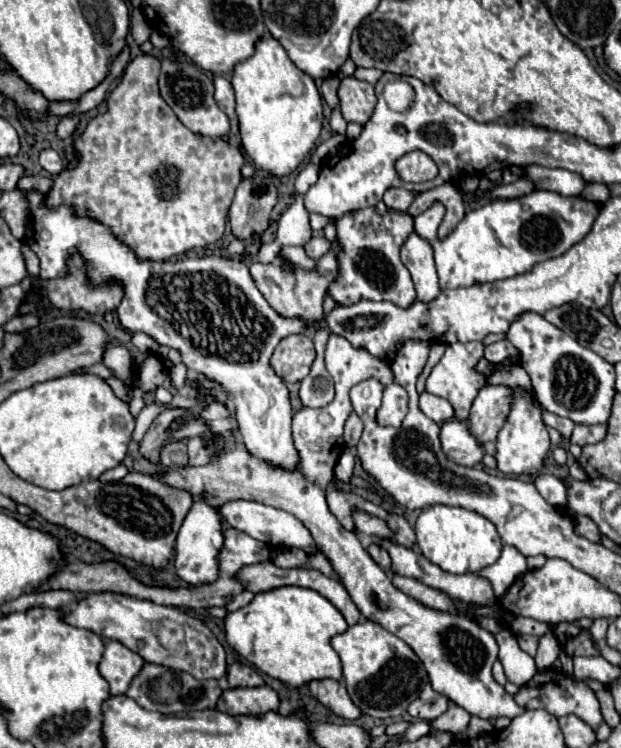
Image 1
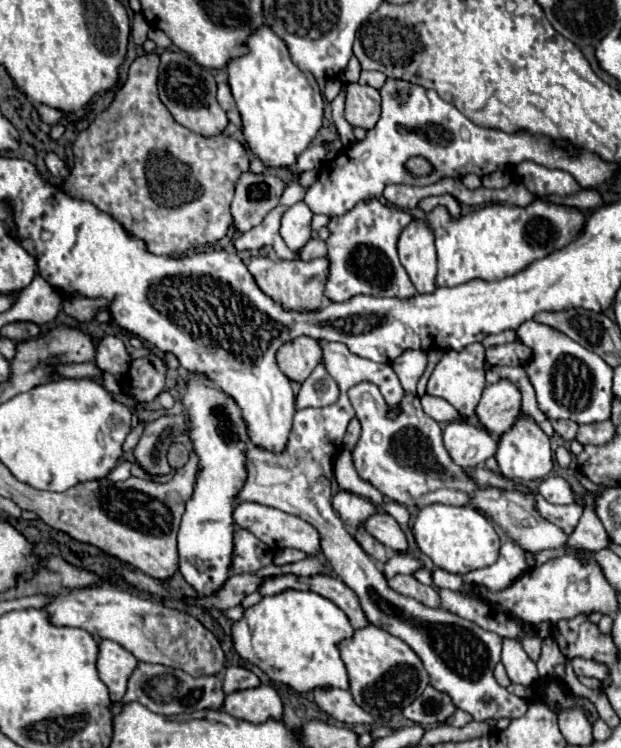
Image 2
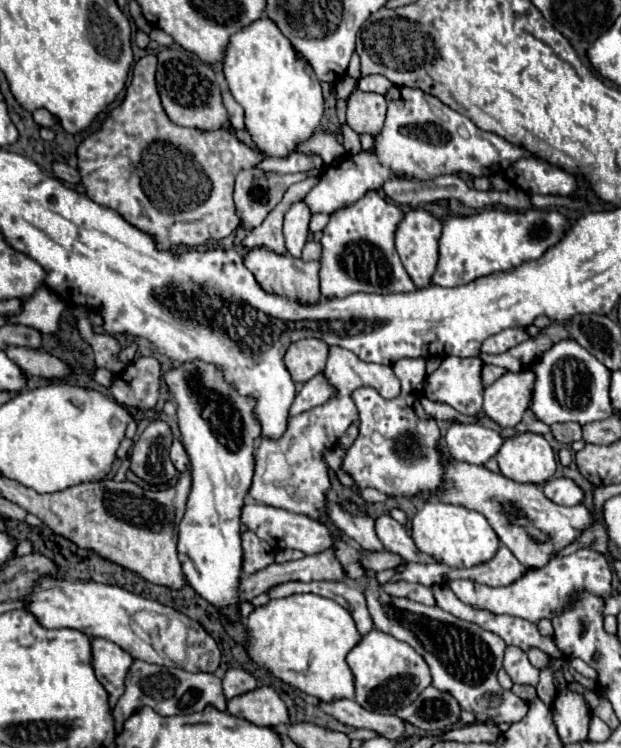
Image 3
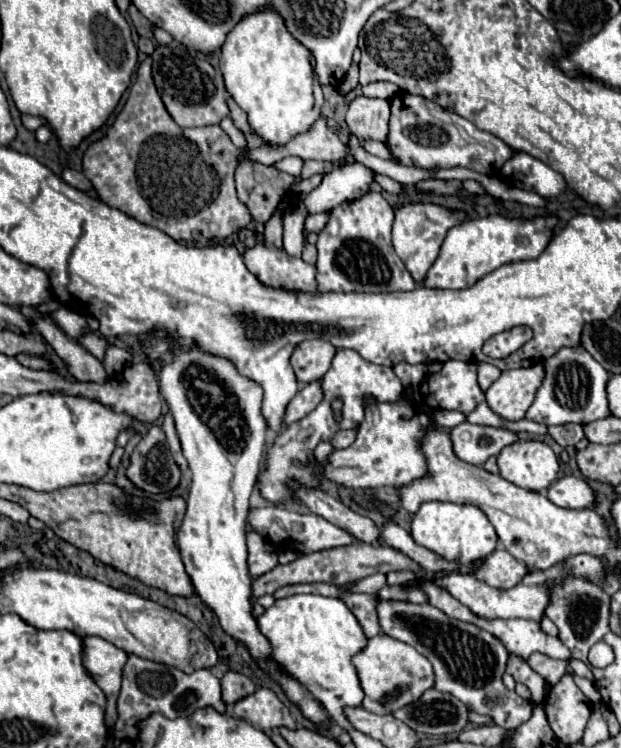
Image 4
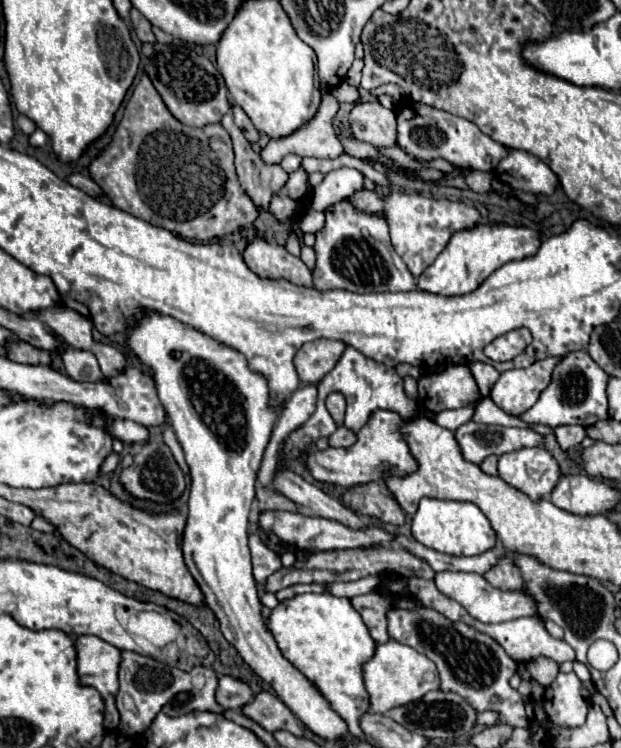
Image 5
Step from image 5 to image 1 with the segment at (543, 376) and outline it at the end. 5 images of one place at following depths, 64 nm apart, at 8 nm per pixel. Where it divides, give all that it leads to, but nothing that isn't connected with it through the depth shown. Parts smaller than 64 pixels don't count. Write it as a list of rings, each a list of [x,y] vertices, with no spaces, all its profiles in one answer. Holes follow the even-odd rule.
[[[486,384],[480,388],[472,402],[468,416],[468,430],[474,434],[480,446],[492,446],[500,432],[510,408],[508,386]]]

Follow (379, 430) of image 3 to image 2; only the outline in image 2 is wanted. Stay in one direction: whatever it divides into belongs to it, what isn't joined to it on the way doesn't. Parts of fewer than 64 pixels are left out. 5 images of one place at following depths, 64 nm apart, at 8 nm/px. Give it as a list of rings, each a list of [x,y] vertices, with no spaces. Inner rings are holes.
[[[406,350],[392,362],[394,372],[400,378],[404,388],[404,400],[400,402],[402,414],[398,418],[388,418],[388,406],[376,384],[360,382],[356,384],[348,396],[356,410],[356,418],[360,418],[362,434],[352,452],[354,466],[358,476],[370,484],[374,484],[384,496],[404,506],[424,508],[428,504],[452,504],[452,506],[470,506],[484,514],[492,524],[512,542],[516,542],[526,552],[540,550],[556,550],[564,548],[566,554],[580,554],[586,550],[568,548],[568,534],[546,520],[538,508],[536,498],[530,492],[522,490],[504,490],[504,488],[478,488],[468,470],[454,464],[444,450],[442,430],[436,420],[424,414],[420,406],[420,398],[416,394],[416,382],[424,374],[426,368],[426,352],[424,350]]]

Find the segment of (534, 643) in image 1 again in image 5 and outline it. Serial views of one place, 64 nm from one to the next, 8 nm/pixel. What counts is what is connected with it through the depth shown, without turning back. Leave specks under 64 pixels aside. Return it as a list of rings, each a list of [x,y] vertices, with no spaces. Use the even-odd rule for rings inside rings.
[[[538,656],[538,658],[530,660],[526,666],[528,666],[532,678],[538,680],[542,686],[546,686],[548,682],[554,682],[558,672],[560,672],[560,664],[554,662],[554,660],[548,660],[544,656]]]

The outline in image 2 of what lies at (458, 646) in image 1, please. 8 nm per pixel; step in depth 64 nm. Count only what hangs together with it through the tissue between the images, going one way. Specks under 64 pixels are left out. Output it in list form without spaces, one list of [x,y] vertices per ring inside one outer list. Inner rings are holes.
[[[324,342],[324,366],[340,388],[334,404],[324,408],[304,408],[294,414],[294,426],[288,438],[288,448],[282,454],[264,452],[254,444],[246,446],[246,482],[242,484],[236,500],[258,502],[294,514],[306,520],[320,534],[322,556],[330,562],[332,572],[356,592],[368,622],[384,628],[392,636],[404,640],[422,660],[430,674],[430,684],[448,694],[456,708],[472,714],[474,720],[500,720],[520,718],[528,710],[526,700],[510,694],[494,678],[494,666],[500,662],[502,638],[478,624],[464,620],[444,608],[428,608],[418,600],[394,592],[380,566],[362,550],[356,538],[348,532],[346,524],[336,516],[330,498],[332,464],[342,450],[342,438],[348,422],[354,418],[354,408],[348,400],[348,390],[360,382],[374,382],[390,408],[396,408],[404,398],[404,390],[390,364],[378,364],[368,358],[356,356],[342,342]]]

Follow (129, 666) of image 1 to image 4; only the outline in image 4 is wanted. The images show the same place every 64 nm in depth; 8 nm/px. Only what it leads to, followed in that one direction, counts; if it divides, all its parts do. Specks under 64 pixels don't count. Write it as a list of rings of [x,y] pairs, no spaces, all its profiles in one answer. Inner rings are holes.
[[[98,636],[84,638],[84,646],[86,646],[84,666],[88,668],[88,672],[92,674],[92,678],[108,698],[106,724],[112,728],[116,722],[116,698],[120,694],[122,668],[128,660],[128,654],[116,648],[112,642]]]

